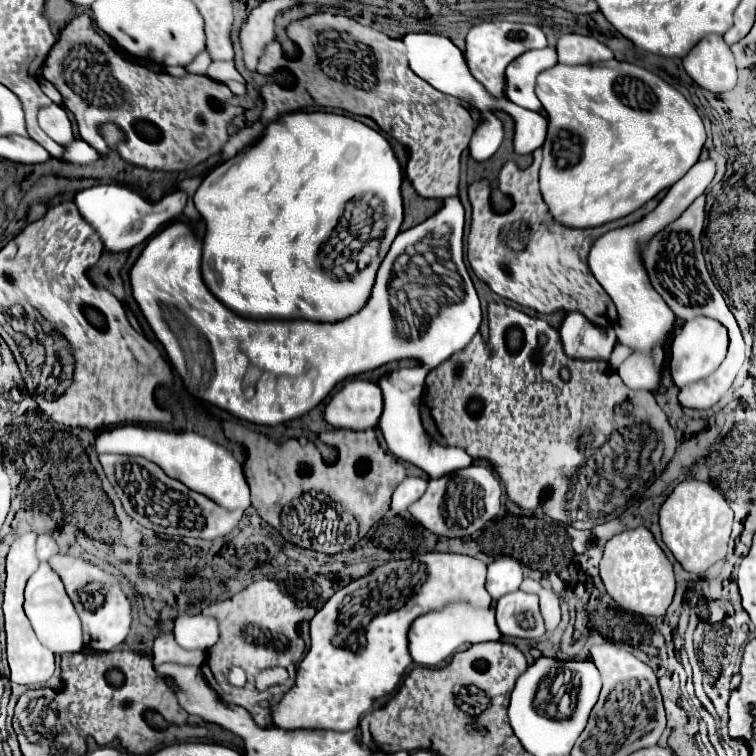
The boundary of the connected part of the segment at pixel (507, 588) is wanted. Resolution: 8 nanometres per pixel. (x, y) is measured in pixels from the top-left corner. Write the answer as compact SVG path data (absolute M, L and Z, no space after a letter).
M498 558L492 564L488 564L488 580L486 590L490 592L492 600L498 600L500 596L518 590L522 582L522 564L514 558Z

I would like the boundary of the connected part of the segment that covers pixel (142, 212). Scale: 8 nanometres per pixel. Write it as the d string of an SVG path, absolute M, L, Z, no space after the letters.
M96 184L78 192L74 198L74 204L78 206L80 214L94 226L94 230L104 242L104 248L110 252L130 252L134 246L148 240L162 224L176 218L178 212L184 210L186 202L188 194L178 190L174 194L164 196L160 202L150 204L144 198L140 198L140 194L120 184Z

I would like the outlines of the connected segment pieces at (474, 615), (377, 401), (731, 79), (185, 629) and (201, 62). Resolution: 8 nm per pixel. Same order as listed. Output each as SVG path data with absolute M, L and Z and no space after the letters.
M450 602L446 608L428 612L418 616L408 632L408 648L414 664L420 666L438 666L448 656L458 652L464 644L478 644L478 642L494 642L500 640L500 630L494 620L494 606L490 608L474 608L466 602Z
M352 380L344 384L326 404L324 420L334 428L368 430L376 428L382 414L382 392L368 380Z
M718 34L702 38L682 60L686 74L714 94L728 92L736 86L736 64L728 44Z
M178 616L174 638L184 650L208 650L218 642L218 624L208 616Z
M202 50L202 52L198 54L198 58L194 58L194 60L186 66L186 72L190 72L190 74L206 74L210 62L212 62L210 54L208 54L206 50Z

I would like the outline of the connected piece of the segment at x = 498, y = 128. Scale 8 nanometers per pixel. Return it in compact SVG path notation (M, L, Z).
M482 112L482 122L478 124L470 140L470 148L468 148L470 156L476 162L486 162L496 154L502 140L504 140L504 130L498 116L494 112Z

